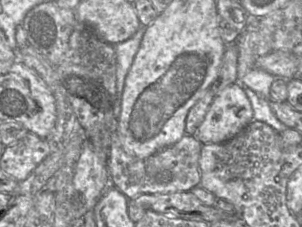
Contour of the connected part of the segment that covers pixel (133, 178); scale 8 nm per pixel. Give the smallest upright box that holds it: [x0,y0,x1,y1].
[107,131,202,200]

